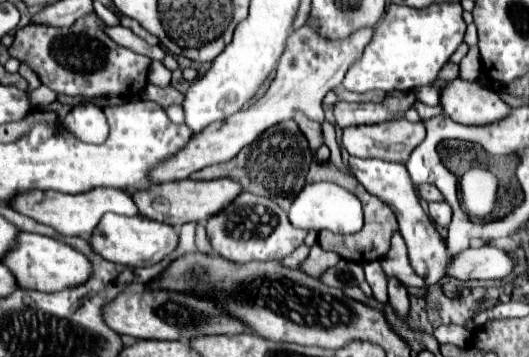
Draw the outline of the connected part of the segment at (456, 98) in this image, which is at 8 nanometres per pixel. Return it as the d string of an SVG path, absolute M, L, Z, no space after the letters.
M462 77L440 87L440 107L452 121L464 125L488 125L510 113L496 91Z

